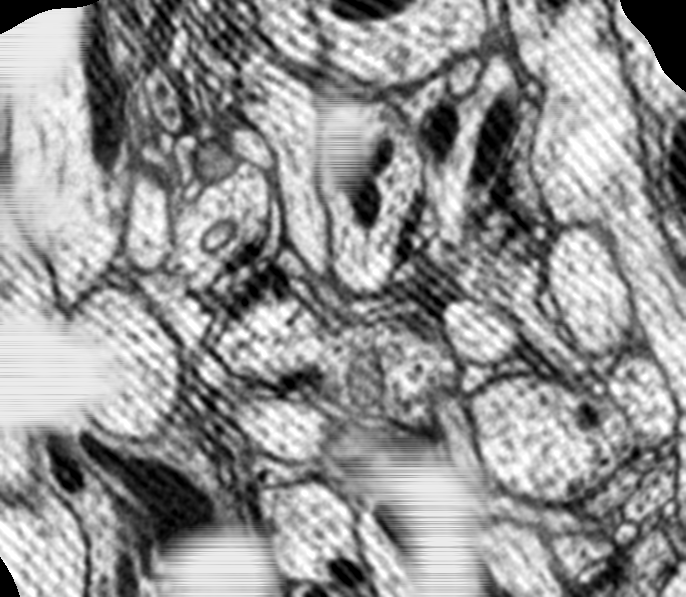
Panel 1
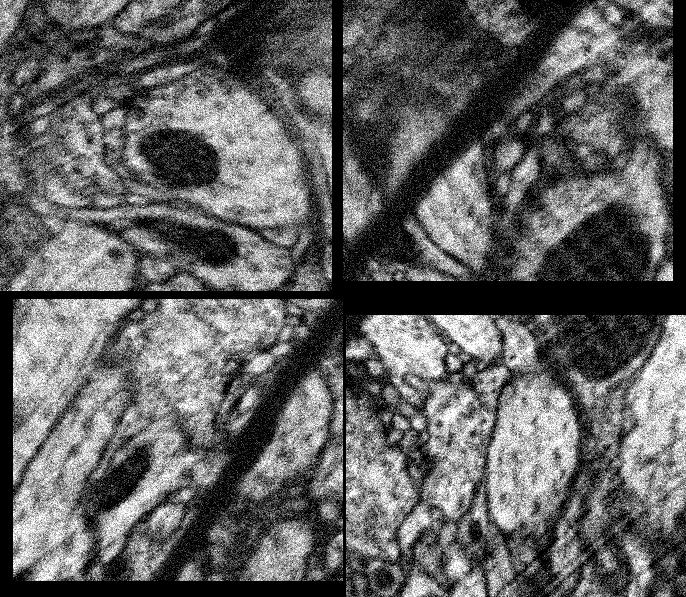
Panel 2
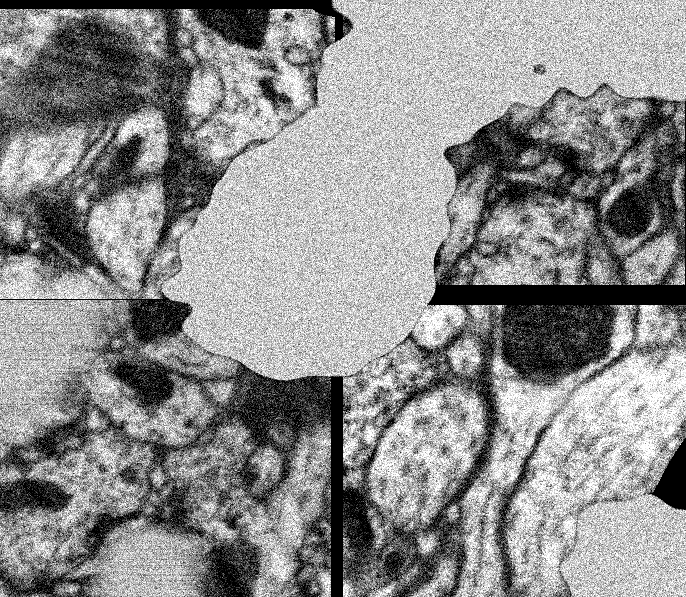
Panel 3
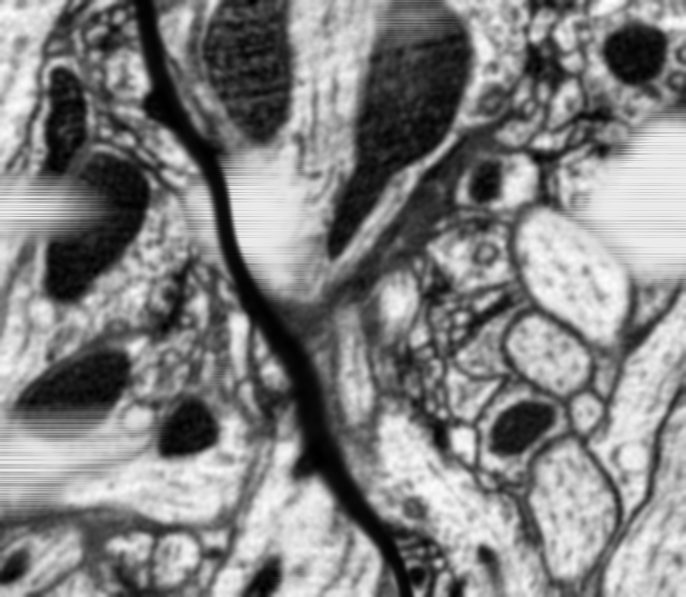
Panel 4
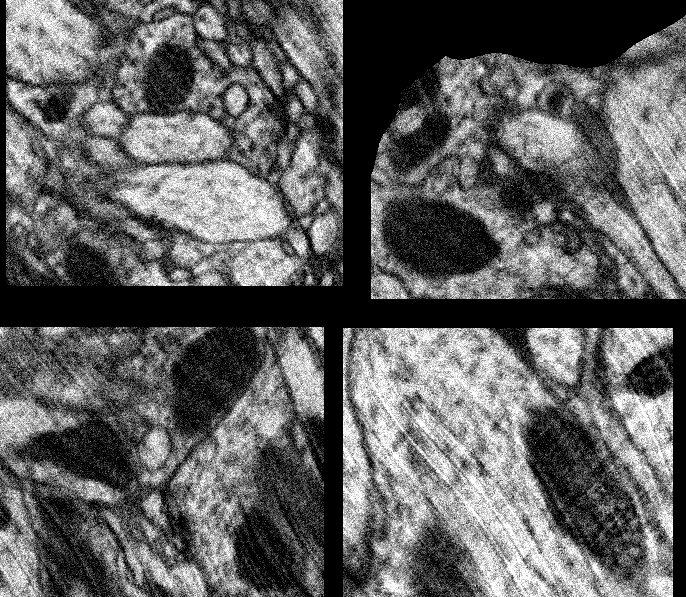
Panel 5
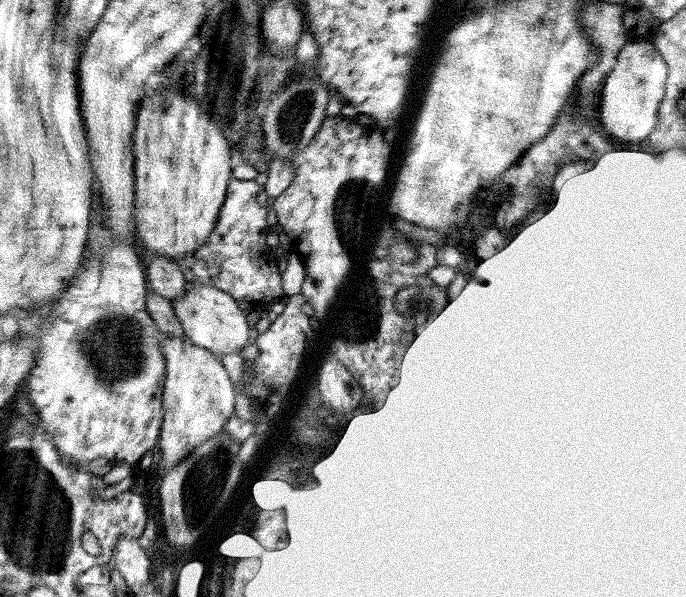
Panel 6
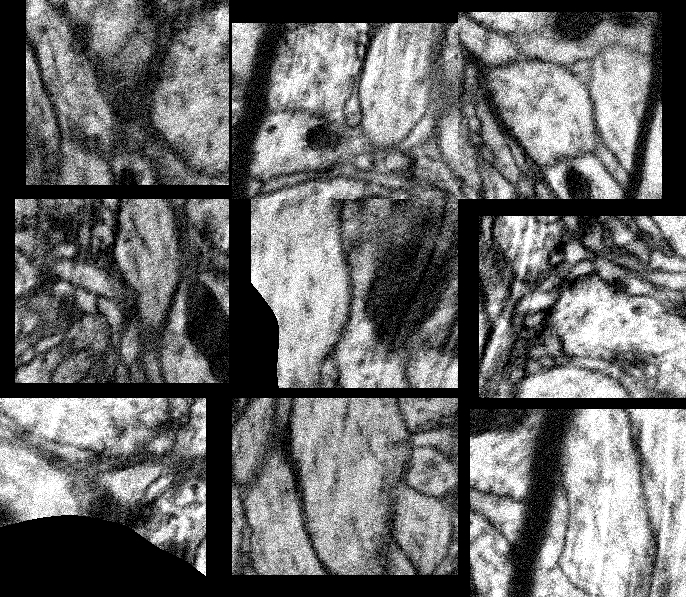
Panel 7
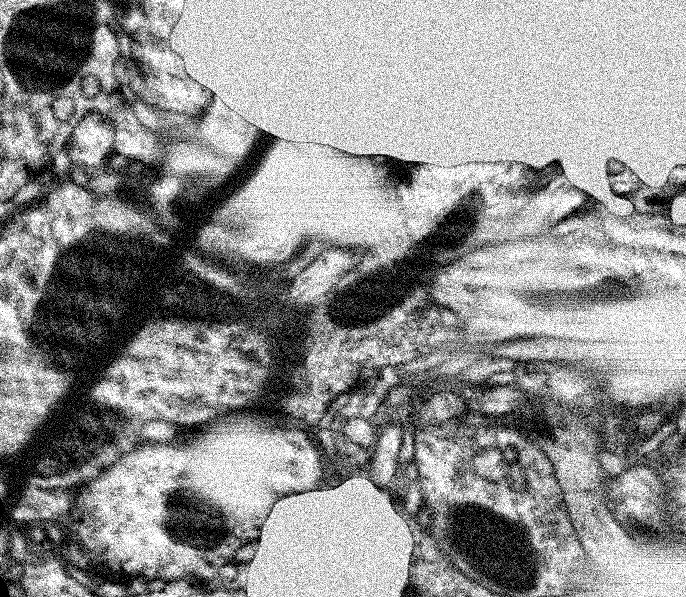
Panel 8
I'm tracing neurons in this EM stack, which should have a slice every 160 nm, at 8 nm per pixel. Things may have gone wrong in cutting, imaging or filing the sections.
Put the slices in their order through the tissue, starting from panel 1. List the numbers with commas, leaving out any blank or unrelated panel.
1, 7, 2, 3, 6, 8, 4, 5

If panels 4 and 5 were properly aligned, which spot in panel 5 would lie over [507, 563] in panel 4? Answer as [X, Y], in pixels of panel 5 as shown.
[457, 266]

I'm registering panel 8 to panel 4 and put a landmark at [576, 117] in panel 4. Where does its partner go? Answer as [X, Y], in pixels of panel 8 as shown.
[126, 101]

